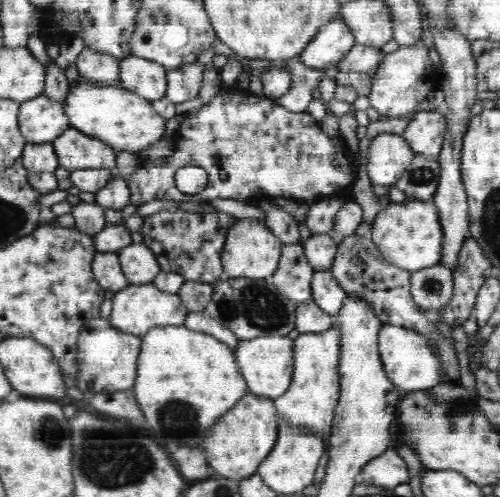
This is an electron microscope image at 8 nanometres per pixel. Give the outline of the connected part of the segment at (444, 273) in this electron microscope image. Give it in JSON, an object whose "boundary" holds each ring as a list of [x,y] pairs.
{"boundary":[[[441,265],[410,272],[410,292],[422,310],[440,312],[452,296],[452,270]]]}

